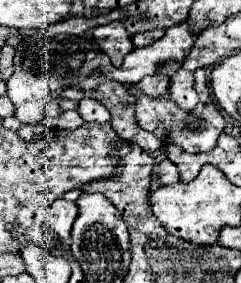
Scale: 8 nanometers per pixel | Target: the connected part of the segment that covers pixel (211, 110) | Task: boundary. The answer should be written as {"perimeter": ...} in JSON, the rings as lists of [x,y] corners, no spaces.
{"perimeter":[[[197,69],[195,71],[195,91],[199,93],[199,103],[189,113],[187,121],[177,121],[177,111],[171,111],[171,97],[169,97],[169,93],[165,93],[159,99],[153,99],[153,97],[147,97],[143,93],[137,93],[137,107],[135,107],[137,125],[143,127],[145,131],[155,133],[157,139],[161,139],[165,145],[167,143],[179,145],[187,153],[201,153],[201,151],[213,149],[215,143],[217,143],[217,139],[219,139],[219,135],[223,133],[225,119],[223,119],[223,115],[217,111],[217,107],[211,101],[205,69]]]}

